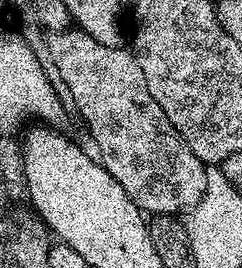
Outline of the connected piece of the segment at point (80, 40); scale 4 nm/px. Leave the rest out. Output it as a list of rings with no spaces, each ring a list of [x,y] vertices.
[[[76,26],[63,32],[45,32],[45,41],[51,62],[55,62],[55,70],[59,70],[59,78],[67,82],[68,99],[73,99],[82,122],[89,127],[89,136],[97,147],[100,164],[111,178],[115,178],[115,182],[119,182],[119,186],[123,186],[123,190],[127,190],[127,198],[131,198],[131,202],[135,202],[145,214],[181,214],[196,206],[207,190],[207,165],[191,154],[187,142],[183,142],[175,126],[171,126],[159,102],[151,98],[143,70],[139,70],[139,62],[132,51],[125,46],[103,46],[103,42],[95,42],[91,34]]]

